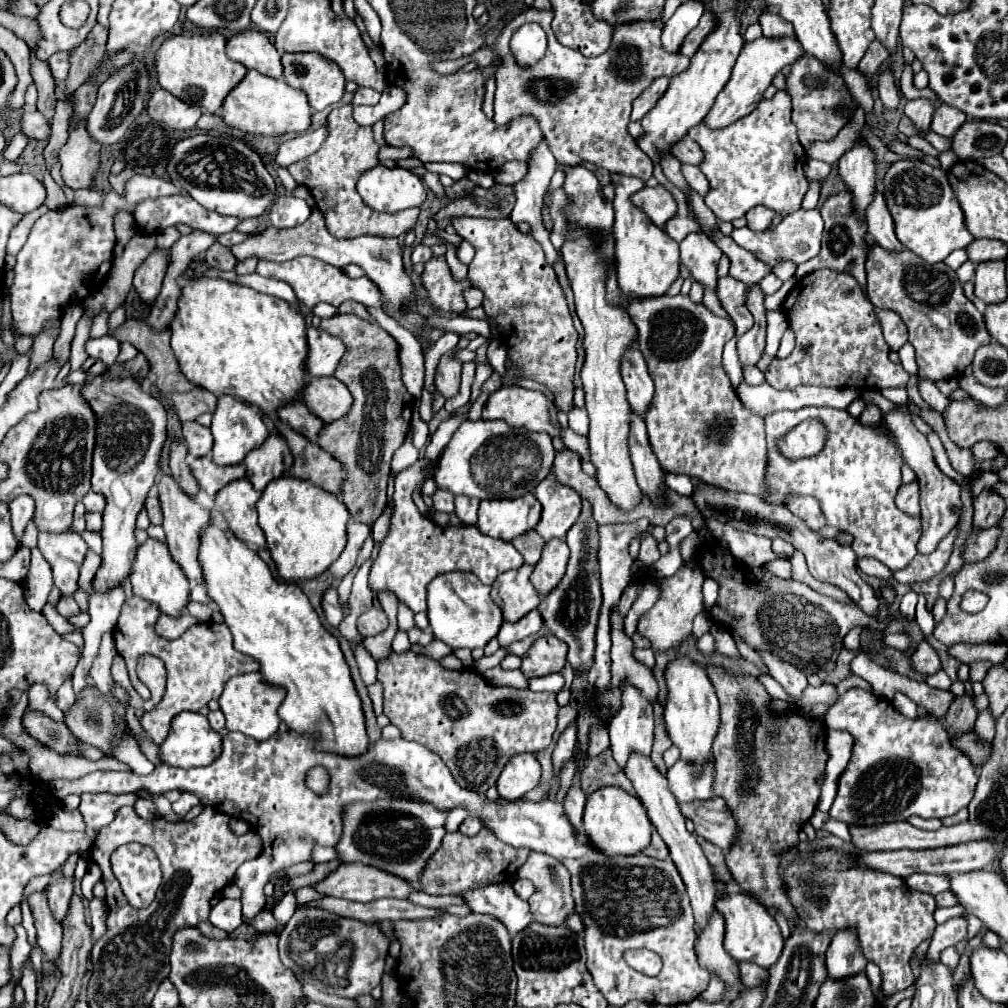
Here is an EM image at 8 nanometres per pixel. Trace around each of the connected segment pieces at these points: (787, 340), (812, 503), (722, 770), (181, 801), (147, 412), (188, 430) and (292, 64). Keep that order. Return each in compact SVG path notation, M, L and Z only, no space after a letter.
M787 330L787 332L783 334L783 340L781 340L781 346L779 346L777 356L779 356L779 358L787 358L787 356L793 352L793 348L795 348L795 334L793 334L791 330Z
M793 496L793 498L789 498L787 506L797 518L801 518L815 532L825 526L825 518L821 516L821 508L817 508L817 500L811 500L809 496L803 496L803 498Z
M709 670L709 680L715 686L721 704L721 726L717 732L717 740L713 744L715 794L729 804L741 828L741 836L737 844L733 844L733 848L727 852L725 858L727 868L733 880L737 882L737 886L741 888L741 892L755 898L771 914L781 912L787 918L789 926L799 926L799 916L797 912L793 912L789 900L785 900L785 892L781 892L781 880L777 880L779 876L777 854L799 842L797 834L801 826L811 818L811 814L817 808L821 788L815 784L815 778L825 772L825 762L827 762L825 726L815 720L805 720L799 714L773 718L765 708L765 700L769 698L769 694L749 674L731 676L723 670Z
M188 792L181 794L180 798L173 804L173 810L177 812L177 816L185 818L185 814L191 810L192 807L199 804L199 799Z
M89 376L85 396L97 412L97 444L93 454L93 490L103 492L107 506L103 510L103 562L95 574L93 588L103 594L121 586L133 568L137 554L135 518L159 474L159 456L167 440L165 408L133 380L109 380L109 376Z
M185 422L183 424L183 442L185 442L189 454L199 458L199 456L205 456L211 452L213 436L211 436L209 428L199 426L197 422Z
M299 52L283 54L281 64L283 80L293 88L303 90L313 110L323 110L341 100L345 78L331 60L325 60L317 52Z

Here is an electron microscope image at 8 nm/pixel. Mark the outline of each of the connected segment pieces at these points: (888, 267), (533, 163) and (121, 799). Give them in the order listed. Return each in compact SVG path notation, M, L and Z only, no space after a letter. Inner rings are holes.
M875 244L873 260L867 260L865 268L871 302L879 308L897 312L909 330L909 340L915 348L919 366L919 378L941 380L961 376L973 362L975 350L991 342L981 312L963 294L963 284L959 282L955 270L951 270L947 264L929 264L907 248L897 256L889 256L889 252L877 248Z
M545 140L541 142L541 148L537 148L537 156L529 160L529 172L527 176L515 184L517 192L517 204L511 212L513 222L525 222L531 226L531 236L541 244L545 252L545 260L549 266L555 266L561 260L561 254L553 248L549 240L549 232L541 218L541 204L543 204L543 192L549 186L549 180L557 168L557 160L549 152Z
M135 792L129 794L83 794L81 796L81 804L79 804L79 812L83 816L85 822L85 836L89 840L95 840L99 830L109 826L115 816L117 810L123 806L135 806L135 802L141 796L137 796Z

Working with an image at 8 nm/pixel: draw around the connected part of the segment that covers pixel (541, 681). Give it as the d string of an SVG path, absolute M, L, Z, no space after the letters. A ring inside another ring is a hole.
M553 674L553 676L543 676L543 678L533 678L529 680L529 688L531 690L549 690L549 692L559 692L563 690L565 680L561 674Z

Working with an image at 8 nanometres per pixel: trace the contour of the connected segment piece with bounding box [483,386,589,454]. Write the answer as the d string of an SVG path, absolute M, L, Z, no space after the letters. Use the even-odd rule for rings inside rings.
M501 386L499 390L495 390L489 396L489 400L487 400L485 408L483 408L483 418L489 418L489 420L501 418L509 426L513 426L513 428L527 428L527 430L533 430L533 432L545 432L549 436L559 434L563 438L565 446L577 450L577 454L585 454L585 450L589 448L589 440L585 436L579 436L579 434L575 434L569 428L563 430L559 426L559 422L557 422L557 410L555 410L553 402L543 392L539 392L539 390L527 390L527 388L521 388L521 386L517 386L517 388L505 388L505 386Z

